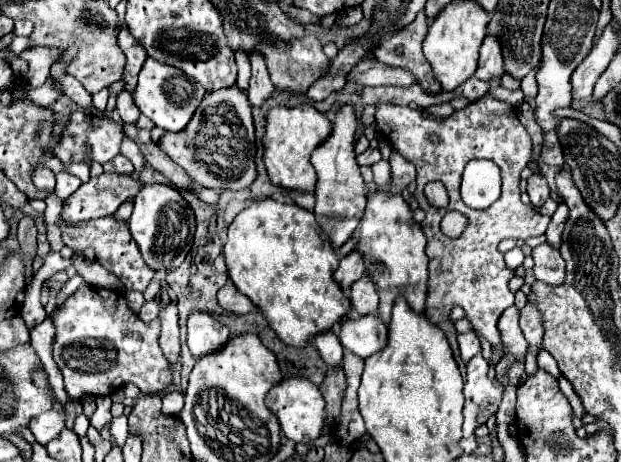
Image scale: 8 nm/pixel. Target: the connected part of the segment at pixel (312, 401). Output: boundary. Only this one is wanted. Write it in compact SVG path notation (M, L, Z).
M298 377L284 379L282 383L272 387L272 391L266 397L266 403L268 403L270 411L278 417L280 427L290 441L310 445L312 441L316 441L320 437L324 421L326 421L326 413L324 413L326 403L324 403L324 397L318 391L318 387L314 383L310 383L308 379L298 379Z

